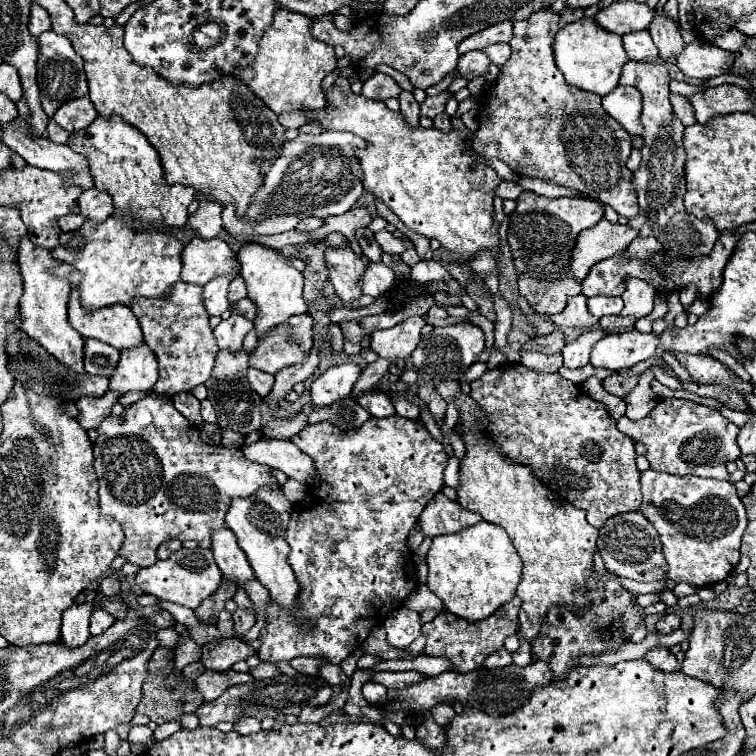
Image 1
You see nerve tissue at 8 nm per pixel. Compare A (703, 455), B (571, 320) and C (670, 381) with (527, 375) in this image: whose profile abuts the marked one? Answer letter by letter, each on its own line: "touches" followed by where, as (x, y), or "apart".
A: touches (623, 432)
B: apart
C: apart

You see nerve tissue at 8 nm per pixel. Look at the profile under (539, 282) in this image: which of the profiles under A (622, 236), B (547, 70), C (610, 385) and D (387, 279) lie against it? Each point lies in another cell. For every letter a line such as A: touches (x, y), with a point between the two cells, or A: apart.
A: touches (573, 247)
B: touches (592, 198)
C: apart
D: apart

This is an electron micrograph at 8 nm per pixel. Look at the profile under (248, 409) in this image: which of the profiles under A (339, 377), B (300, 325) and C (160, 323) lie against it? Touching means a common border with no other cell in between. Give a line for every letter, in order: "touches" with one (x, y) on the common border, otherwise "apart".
A: apart
B: touches (247, 360)
C: touches (213, 365)

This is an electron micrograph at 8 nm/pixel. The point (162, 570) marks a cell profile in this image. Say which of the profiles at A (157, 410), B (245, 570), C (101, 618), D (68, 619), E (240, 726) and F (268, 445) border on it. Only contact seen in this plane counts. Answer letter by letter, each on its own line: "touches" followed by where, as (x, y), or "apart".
A: touches (150, 564)
B: touches (216, 564)
C: apart
D: apart
E: apart
F: apart

